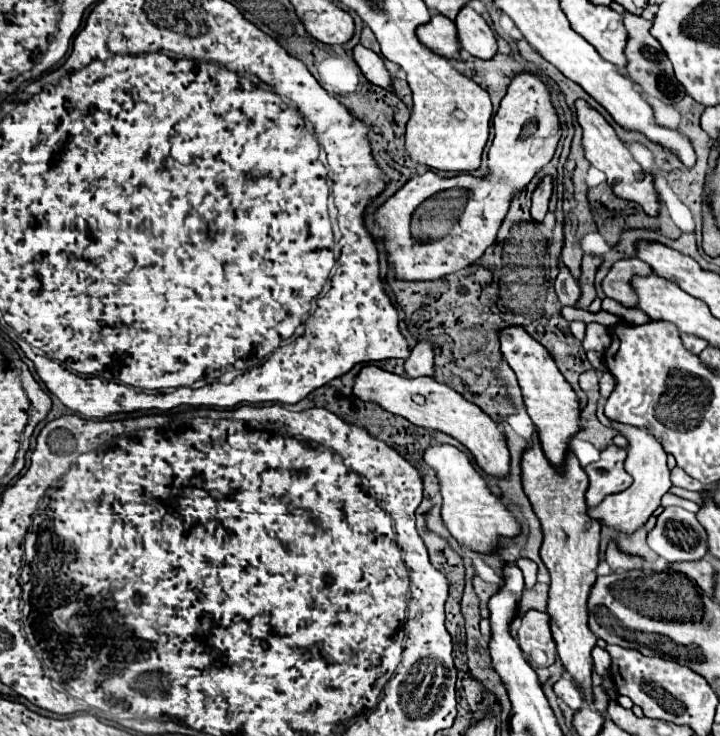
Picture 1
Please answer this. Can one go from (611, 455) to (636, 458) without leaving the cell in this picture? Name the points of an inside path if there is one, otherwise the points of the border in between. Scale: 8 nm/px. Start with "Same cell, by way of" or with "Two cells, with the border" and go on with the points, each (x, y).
Two cells, with the border (588, 508), (600, 505), (605, 497), (622, 493), (632, 485), (632, 477), (625, 471), (624, 466), (627, 460), (626, 449)

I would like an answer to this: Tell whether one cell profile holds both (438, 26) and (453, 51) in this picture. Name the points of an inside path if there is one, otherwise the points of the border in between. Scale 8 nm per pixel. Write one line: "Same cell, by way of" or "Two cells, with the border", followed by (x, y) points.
Same cell, by way of (451, 36)

